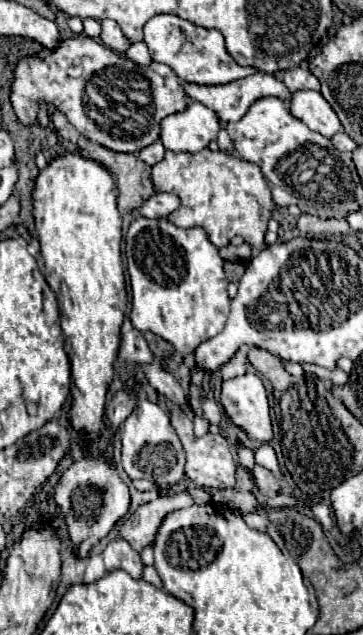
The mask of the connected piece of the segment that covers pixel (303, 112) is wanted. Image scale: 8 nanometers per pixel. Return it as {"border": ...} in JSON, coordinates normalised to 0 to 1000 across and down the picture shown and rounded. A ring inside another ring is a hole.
{"border":[[[818,142],[802,148],[796,164],[796,173],[818,189],[840,192],[857,205],[890,211],[895,217],[912,217],[945,202],[912,167],[890,157],[884,145]]]}

